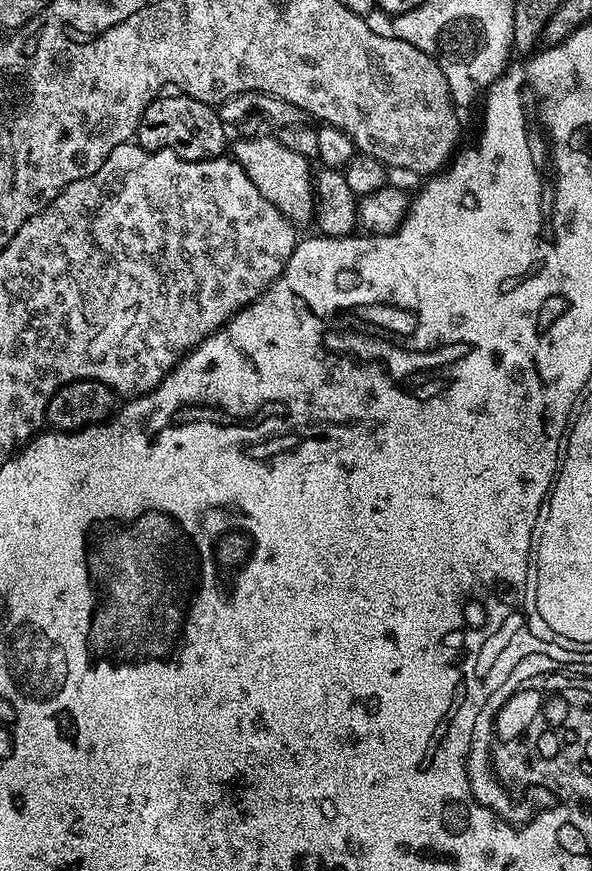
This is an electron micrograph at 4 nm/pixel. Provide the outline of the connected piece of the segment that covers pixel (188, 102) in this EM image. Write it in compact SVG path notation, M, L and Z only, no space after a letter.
M161 94L150 102L150 106L146 106L140 119L140 129L135 135L140 147L147 152L173 152L183 160L215 160L223 157L229 140L224 133L226 125L220 120L219 111L193 96L168 95Z

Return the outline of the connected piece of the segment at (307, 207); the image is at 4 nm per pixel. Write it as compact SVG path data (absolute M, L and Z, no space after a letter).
M272 134L248 136L234 144L230 148L231 155L242 166L246 178L254 182L258 194L262 194L262 198L266 198L266 202L270 202L270 206L278 209L293 225L301 226L307 220L309 223L314 216L314 176L311 171L308 173L309 157L290 150Z

